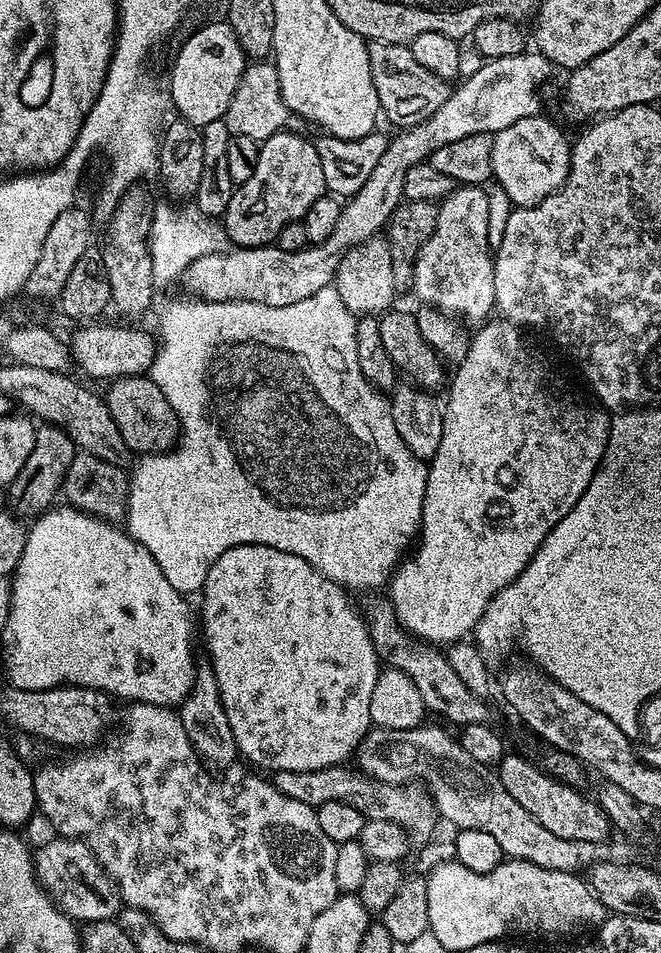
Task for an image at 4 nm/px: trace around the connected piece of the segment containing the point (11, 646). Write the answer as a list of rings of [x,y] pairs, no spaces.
[[[52,506],[43,514],[35,517],[34,523],[28,528],[28,541],[22,550],[22,558],[10,580],[12,605],[8,611],[8,622],[3,625],[4,632],[4,664],[8,667],[7,683],[13,688],[22,690],[46,690],[61,686],[78,688],[95,688],[98,692],[107,692],[109,697],[117,701],[135,702],[137,704],[153,704],[163,708],[179,706],[190,694],[192,684],[196,680],[197,657],[192,656],[192,612],[188,609],[185,593],[174,590],[170,582],[166,582],[166,574],[158,566],[158,562],[146,550],[146,546],[129,536],[123,527],[115,523],[88,515],[71,506],[56,508]]]

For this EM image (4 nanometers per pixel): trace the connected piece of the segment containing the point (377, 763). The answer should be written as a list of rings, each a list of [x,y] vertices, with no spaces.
[[[419,726],[414,729],[386,729],[373,727],[364,737],[358,749],[364,755],[363,771],[387,784],[411,784],[423,782],[436,802],[436,811],[441,821],[449,820],[457,829],[486,830],[498,838],[505,857],[525,860],[546,870],[579,873],[579,868],[609,859],[607,843],[591,844],[574,842],[550,834],[542,822],[530,818],[502,786],[499,775],[489,765],[474,762],[466,750],[462,750],[459,739],[447,736],[440,728]]]

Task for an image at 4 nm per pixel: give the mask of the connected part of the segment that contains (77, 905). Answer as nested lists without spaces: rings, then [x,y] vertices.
[[[57,835],[40,849],[35,849],[36,880],[51,896],[56,907],[63,910],[74,922],[93,924],[99,920],[113,919],[122,907],[120,890],[104,872],[98,858],[84,840],[73,840]]]

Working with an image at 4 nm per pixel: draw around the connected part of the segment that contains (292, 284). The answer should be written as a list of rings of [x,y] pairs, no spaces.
[[[526,50],[510,58],[484,60],[481,65],[477,72],[468,77],[465,75],[449,91],[446,102],[442,102],[434,114],[427,116],[421,124],[397,131],[400,133],[389,139],[386,154],[382,154],[378,166],[374,166],[370,178],[366,178],[366,186],[343,205],[338,226],[334,226],[330,238],[297,252],[287,252],[275,246],[233,247],[223,252],[211,252],[195,260],[183,273],[182,280],[192,291],[189,293],[201,300],[245,300],[262,306],[294,306],[294,302],[319,297],[335,281],[342,257],[355,244],[366,242],[387,225],[396,207],[404,200],[406,174],[410,174],[414,166],[425,163],[432,152],[438,146],[446,146],[446,142],[458,142],[458,138],[470,138],[470,134],[495,134],[541,111],[540,87],[554,72],[554,65],[539,50]]]

